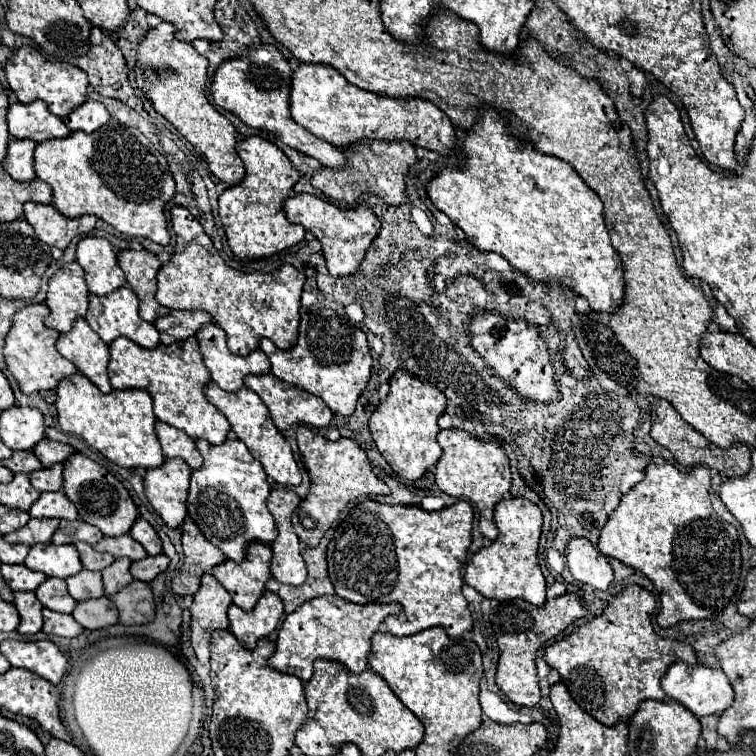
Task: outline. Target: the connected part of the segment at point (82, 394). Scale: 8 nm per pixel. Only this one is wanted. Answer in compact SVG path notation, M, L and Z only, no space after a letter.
M80 372L72 378L64 378L56 388L56 410L58 410L58 422L64 432L76 434L84 438L92 448L96 448L100 454L104 454L108 460L112 460L118 466L124 468L158 468L164 464L164 454L160 448L160 440L154 432L156 416L152 412L152 398L146 390L112 390L110 394L102 394L86 376Z

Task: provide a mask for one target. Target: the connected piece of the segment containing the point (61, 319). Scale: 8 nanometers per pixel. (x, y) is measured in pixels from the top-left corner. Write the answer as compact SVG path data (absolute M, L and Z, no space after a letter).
M70 262L62 266L48 284L46 304L50 314L46 318L46 326L66 334L72 330L78 318L84 318L88 312L88 288L84 270L78 262Z

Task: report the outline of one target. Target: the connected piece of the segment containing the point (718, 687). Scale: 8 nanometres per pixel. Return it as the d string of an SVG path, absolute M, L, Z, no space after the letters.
M674 662L670 670L666 672L666 676L662 678L662 690L666 692L670 700L680 702L684 708L688 708L698 718L710 716L710 714L720 716L722 710L726 710L734 702L734 690L728 678L724 676L724 672L720 668L706 668L700 664L686 666L684 662Z

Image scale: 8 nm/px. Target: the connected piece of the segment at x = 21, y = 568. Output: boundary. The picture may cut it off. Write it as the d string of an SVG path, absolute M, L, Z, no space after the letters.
M2 564L2 576L4 576L6 584L8 584L12 590L24 590L24 592L36 590L36 588L46 580L46 574L42 574L42 572L32 572L32 570L28 570L24 564L18 564L18 566Z

